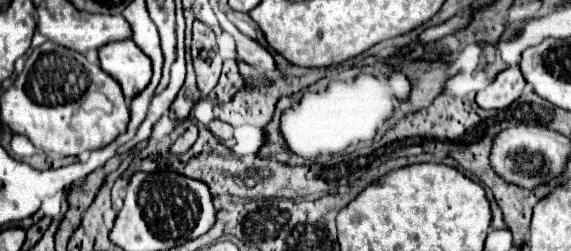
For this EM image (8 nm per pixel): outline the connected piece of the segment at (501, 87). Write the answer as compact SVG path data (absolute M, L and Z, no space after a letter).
M511 66L511 68L501 70L497 78L493 80L493 84L479 90L475 102L483 110L499 110L499 108L509 106L513 100L517 100L523 88L525 88L525 78L521 70L517 66Z

